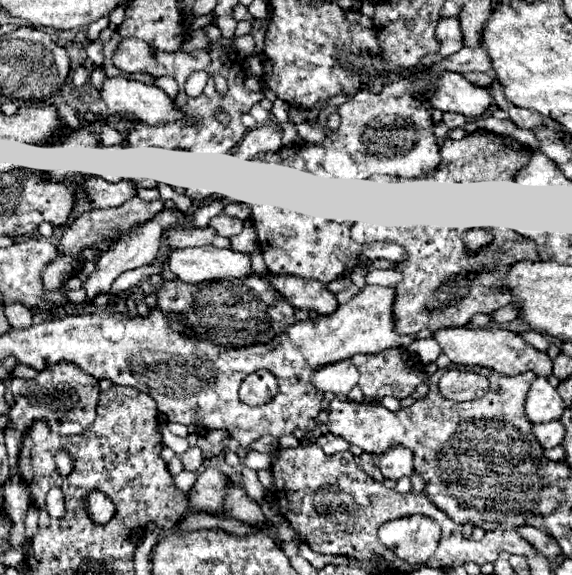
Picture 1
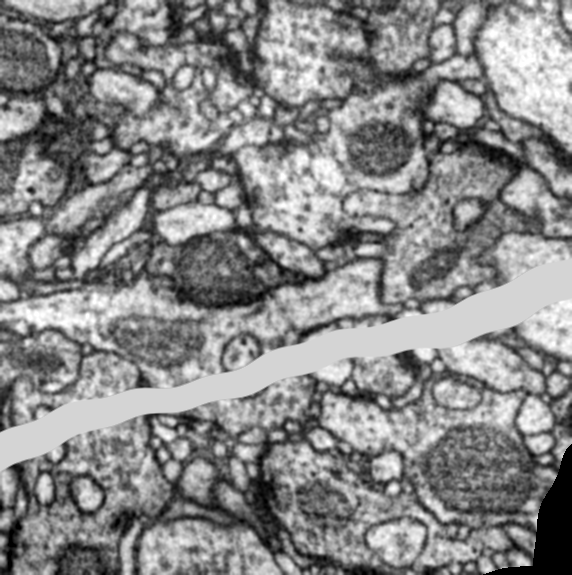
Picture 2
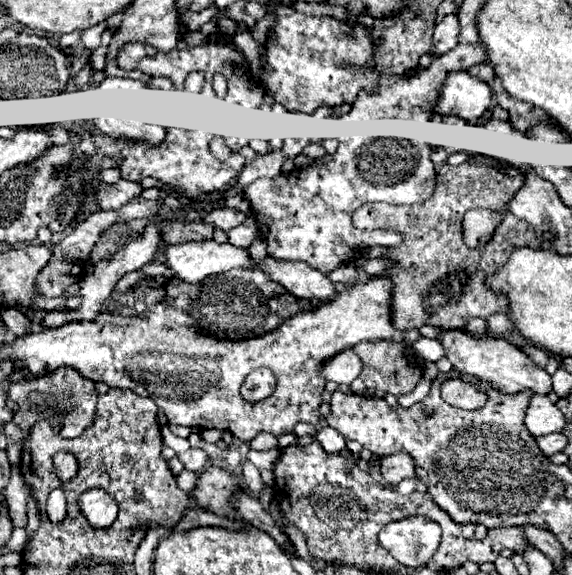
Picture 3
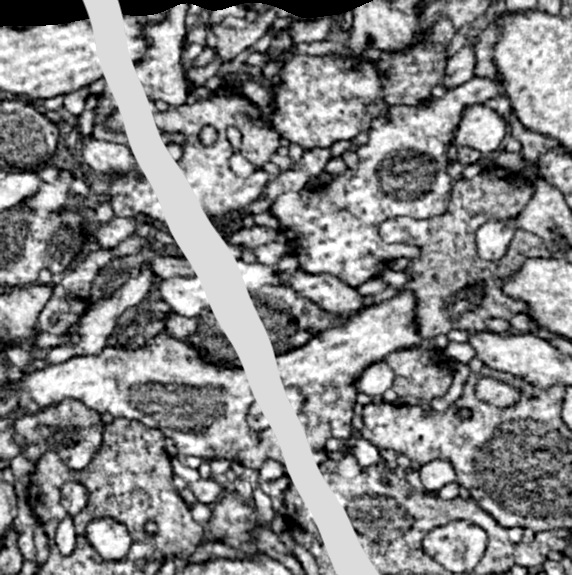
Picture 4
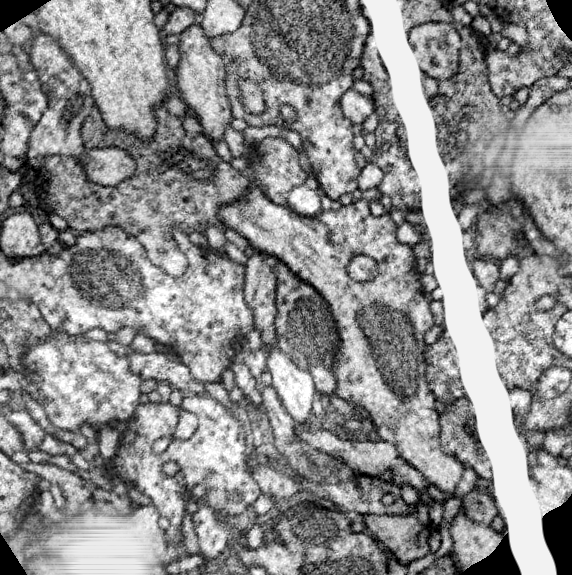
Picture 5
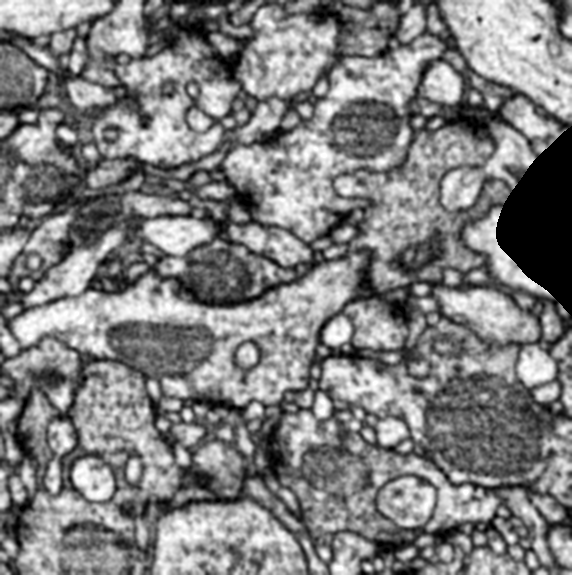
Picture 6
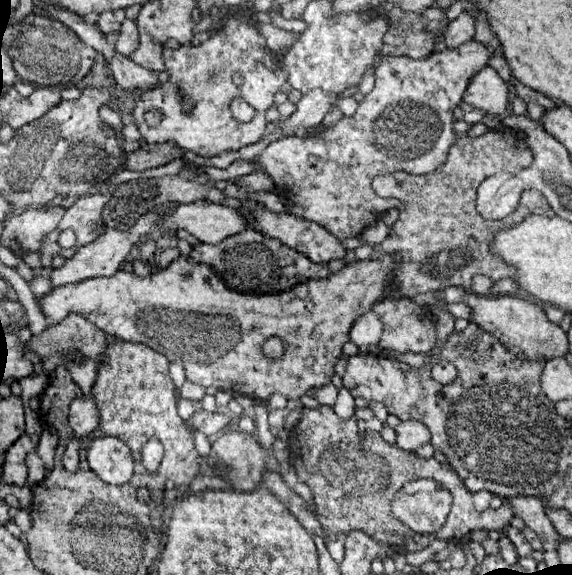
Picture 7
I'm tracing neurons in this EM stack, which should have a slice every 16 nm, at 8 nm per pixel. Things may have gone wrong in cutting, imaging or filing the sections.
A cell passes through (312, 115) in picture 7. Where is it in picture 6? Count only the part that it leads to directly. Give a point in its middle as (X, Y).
(269, 114)

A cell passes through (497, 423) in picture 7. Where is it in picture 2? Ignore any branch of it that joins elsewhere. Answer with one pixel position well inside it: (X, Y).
(469, 464)

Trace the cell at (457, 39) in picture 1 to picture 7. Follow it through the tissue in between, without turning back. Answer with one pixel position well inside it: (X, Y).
(456, 33)

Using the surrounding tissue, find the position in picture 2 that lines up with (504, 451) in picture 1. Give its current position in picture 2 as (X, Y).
(492, 456)

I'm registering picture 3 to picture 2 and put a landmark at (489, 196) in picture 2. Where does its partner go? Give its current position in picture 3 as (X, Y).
(500, 207)

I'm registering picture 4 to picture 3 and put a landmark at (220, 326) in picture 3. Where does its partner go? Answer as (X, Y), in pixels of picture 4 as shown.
(219, 357)

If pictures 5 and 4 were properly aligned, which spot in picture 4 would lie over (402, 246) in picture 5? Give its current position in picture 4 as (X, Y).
(262, 460)

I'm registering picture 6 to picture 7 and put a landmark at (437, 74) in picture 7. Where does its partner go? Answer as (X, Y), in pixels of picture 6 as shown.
(391, 70)

